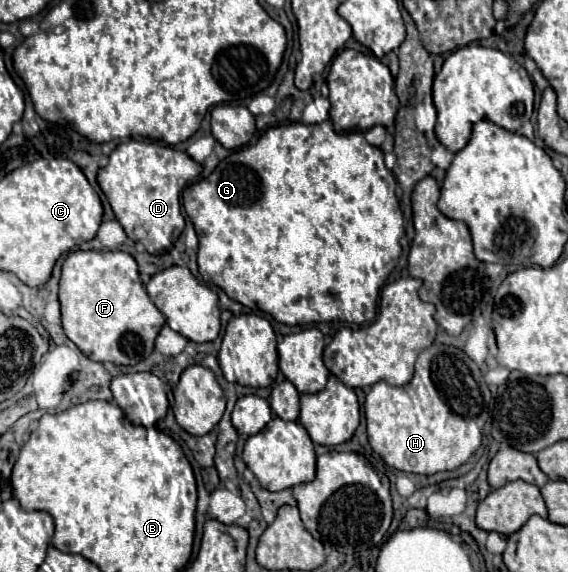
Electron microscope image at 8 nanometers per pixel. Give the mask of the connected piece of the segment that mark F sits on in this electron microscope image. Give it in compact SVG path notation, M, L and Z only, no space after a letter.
M72 251L60 277L62 327L66 337L92 361L136 365L154 351L164 315L150 301L134 257L126 251Z

